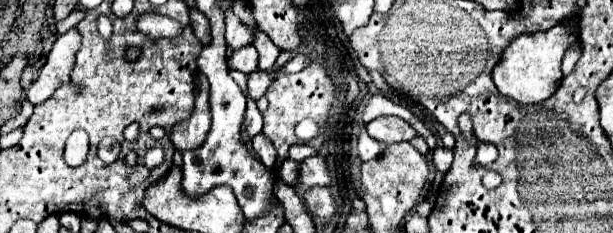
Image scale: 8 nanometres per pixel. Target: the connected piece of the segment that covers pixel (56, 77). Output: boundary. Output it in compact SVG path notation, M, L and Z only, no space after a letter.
M70 28L66 34L58 36L52 52L48 54L48 62L40 70L40 76L28 90L28 100L32 104L40 104L48 100L56 88L70 82L70 72L74 68L74 56L80 50L80 32Z

